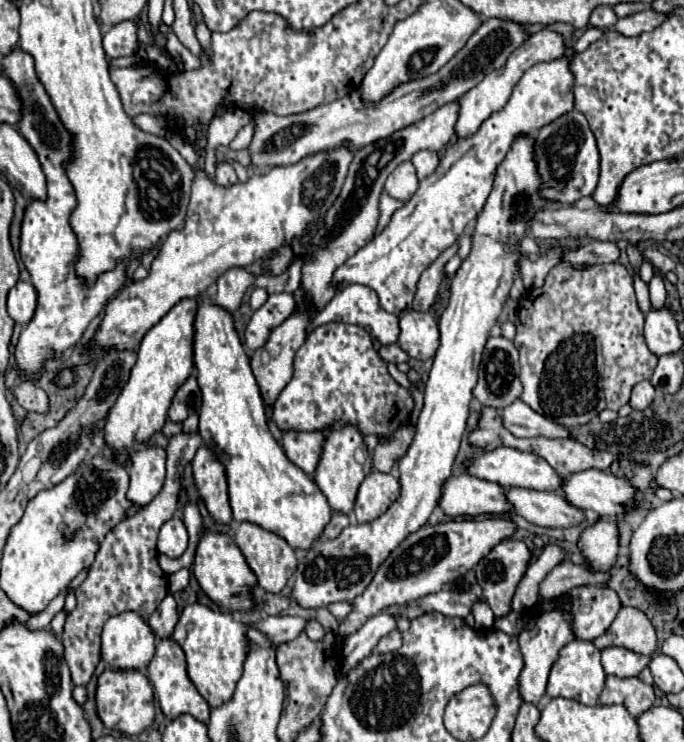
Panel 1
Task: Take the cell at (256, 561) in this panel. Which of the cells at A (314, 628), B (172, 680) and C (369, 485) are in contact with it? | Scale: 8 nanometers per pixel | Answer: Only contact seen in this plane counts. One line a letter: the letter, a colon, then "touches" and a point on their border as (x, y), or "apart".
A: apart
B: apart
C: apart

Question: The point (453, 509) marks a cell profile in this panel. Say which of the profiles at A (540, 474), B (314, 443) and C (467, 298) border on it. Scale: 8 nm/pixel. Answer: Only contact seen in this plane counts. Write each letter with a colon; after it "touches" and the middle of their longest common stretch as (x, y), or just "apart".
A: touches (488, 480)
B: apart
C: touches (443, 487)

